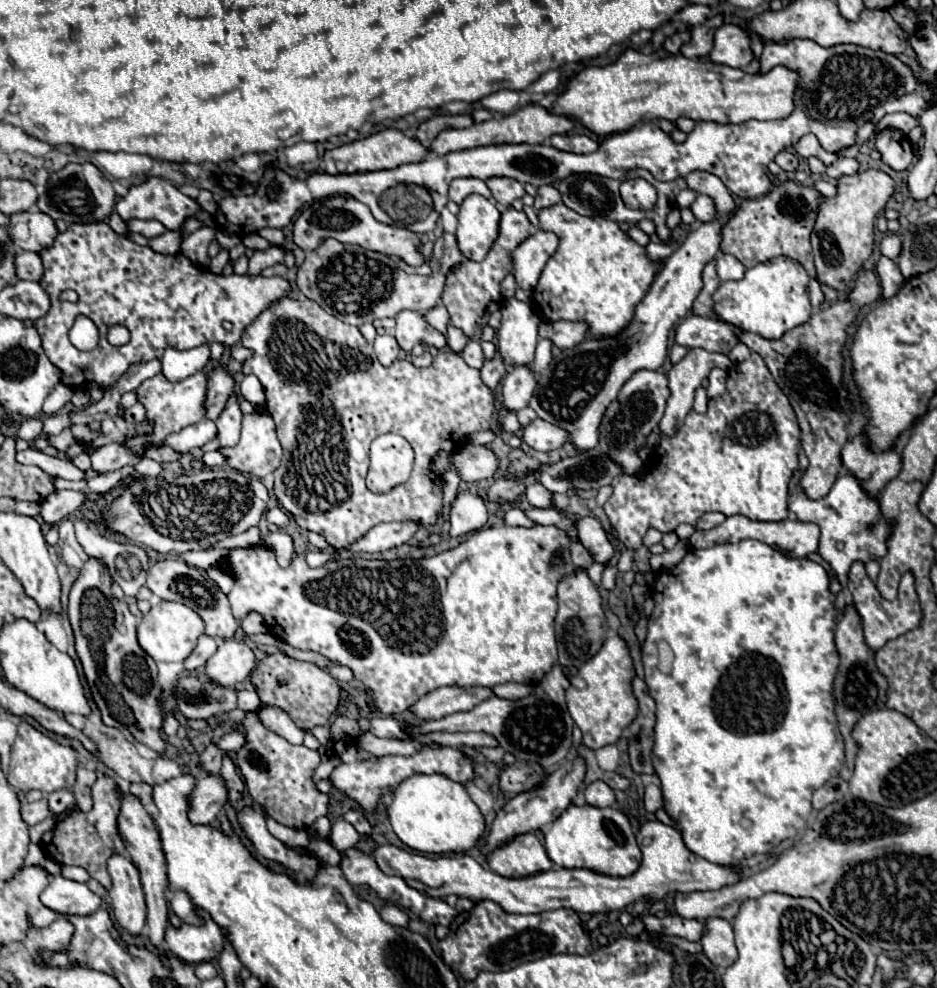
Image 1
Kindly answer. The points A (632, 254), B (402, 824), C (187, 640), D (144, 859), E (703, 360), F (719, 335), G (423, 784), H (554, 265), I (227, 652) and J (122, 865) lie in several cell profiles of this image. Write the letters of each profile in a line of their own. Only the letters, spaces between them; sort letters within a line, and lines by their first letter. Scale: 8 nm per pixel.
A H
B G
C
D
E
F
I
J

